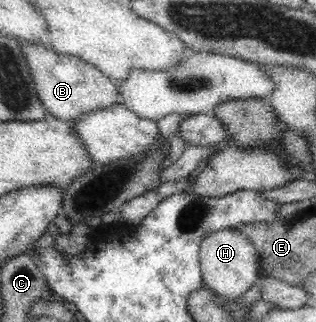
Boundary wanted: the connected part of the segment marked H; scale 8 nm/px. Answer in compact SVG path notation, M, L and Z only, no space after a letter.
M231 228L215 231L205 237L200 245L198 260L204 286L217 294L222 301L232 301L245 295L256 285L260 275L257 252L251 240Z

